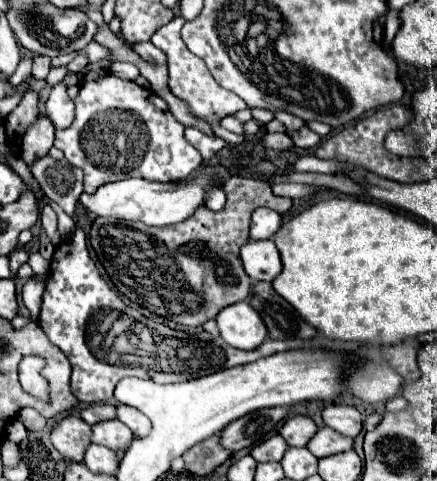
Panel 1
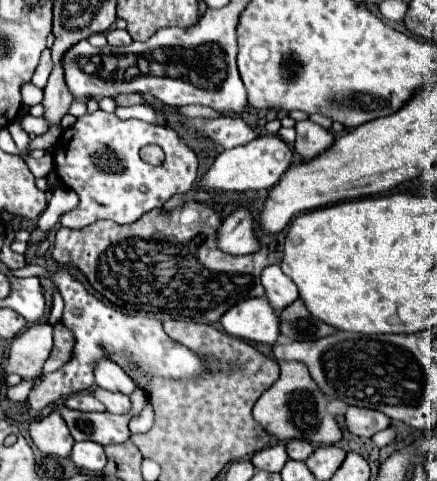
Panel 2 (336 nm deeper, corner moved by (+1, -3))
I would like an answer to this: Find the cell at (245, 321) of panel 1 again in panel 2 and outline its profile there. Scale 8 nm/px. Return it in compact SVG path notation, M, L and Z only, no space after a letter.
M264 297L246 299L236 307L230 307L230 311L222 315L220 323L228 335L256 343L274 345L280 337L278 313Z

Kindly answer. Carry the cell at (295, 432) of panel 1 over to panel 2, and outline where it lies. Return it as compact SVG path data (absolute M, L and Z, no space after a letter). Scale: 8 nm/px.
M290 439L286 443L286 453L294 461L306 461L312 455L312 451L314 451L314 447L308 441L302 441L302 439Z

